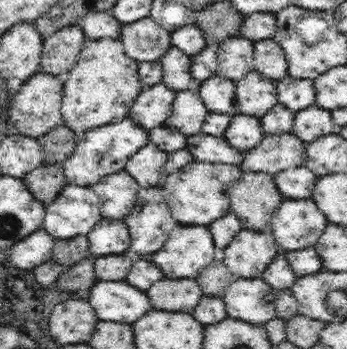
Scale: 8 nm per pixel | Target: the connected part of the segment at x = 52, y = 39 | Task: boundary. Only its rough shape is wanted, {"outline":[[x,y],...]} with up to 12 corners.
{"outline":[[79,24],[43,39],[40,72],[70,72],[85,34]]}

